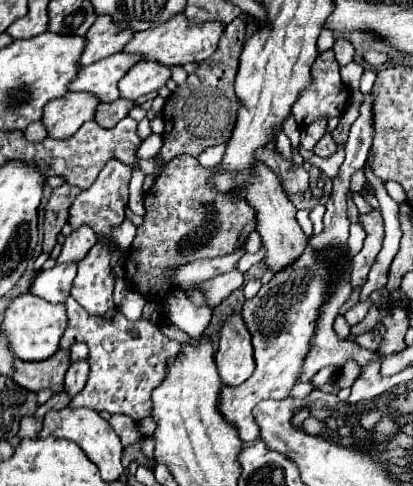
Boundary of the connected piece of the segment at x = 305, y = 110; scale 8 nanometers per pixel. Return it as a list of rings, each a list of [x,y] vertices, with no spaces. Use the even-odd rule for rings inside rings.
[[[330,49],[330,51],[324,51],[314,61],[314,67],[312,67],[312,83],[310,83],[310,87],[306,87],[306,91],[302,91],[298,103],[294,103],[292,117],[296,119],[298,127],[304,129],[304,127],[308,127],[318,117],[340,117],[344,113],[348,99],[350,99],[350,91],[348,91],[348,87],[340,79],[340,65],[336,63],[334,51]]]

